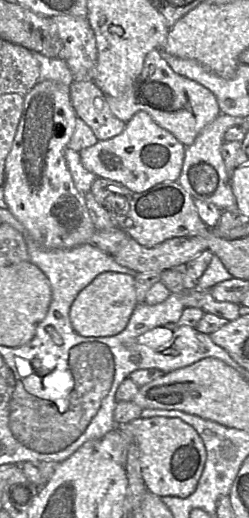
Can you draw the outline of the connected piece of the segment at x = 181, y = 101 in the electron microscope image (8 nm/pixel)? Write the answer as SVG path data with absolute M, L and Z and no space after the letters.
M161 48L146 55L141 72L124 93L106 97L112 114L119 120L127 123L137 112L146 112L186 147L221 113L215 95L198 82L174 72L163 58Z

